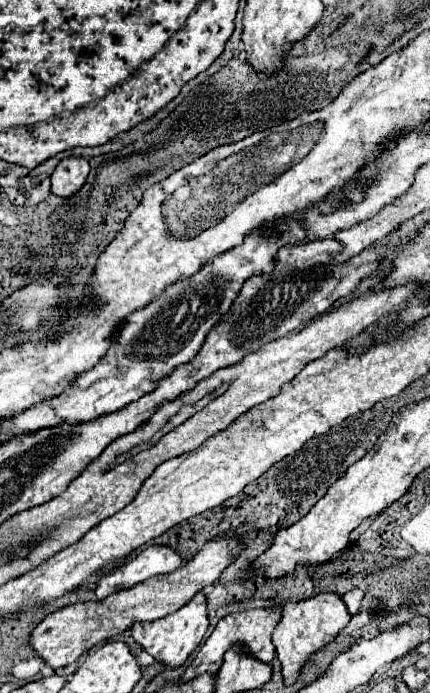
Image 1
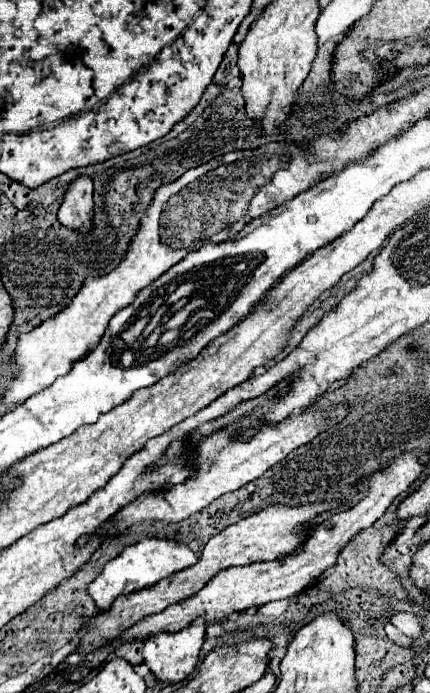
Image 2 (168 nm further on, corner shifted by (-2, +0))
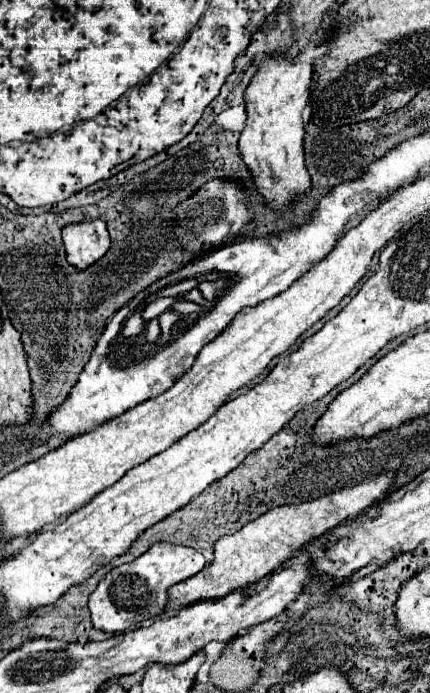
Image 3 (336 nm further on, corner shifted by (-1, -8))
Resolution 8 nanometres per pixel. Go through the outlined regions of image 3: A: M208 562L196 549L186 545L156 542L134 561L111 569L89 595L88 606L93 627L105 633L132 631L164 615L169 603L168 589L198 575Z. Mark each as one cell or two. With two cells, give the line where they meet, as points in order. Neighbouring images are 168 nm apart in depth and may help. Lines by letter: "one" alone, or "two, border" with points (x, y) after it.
A: one

